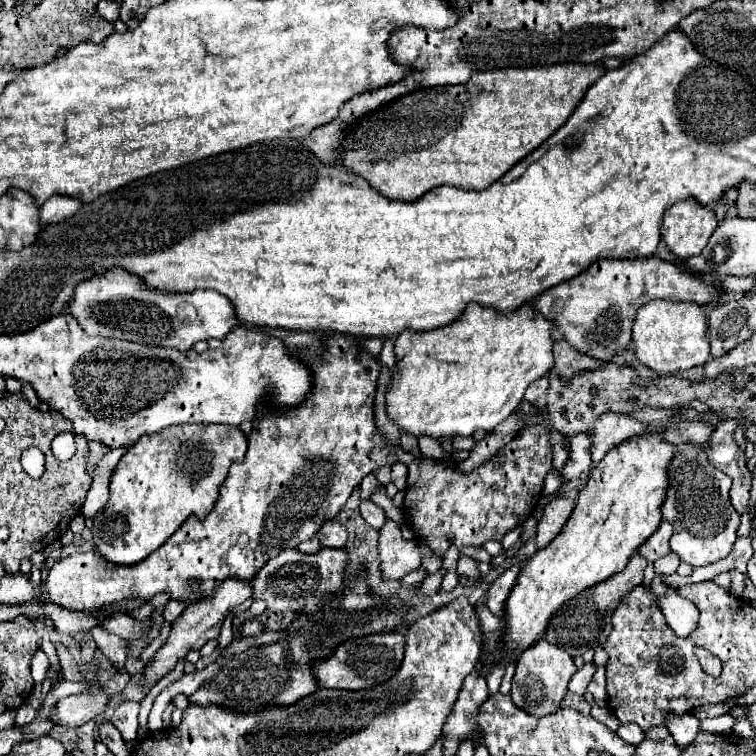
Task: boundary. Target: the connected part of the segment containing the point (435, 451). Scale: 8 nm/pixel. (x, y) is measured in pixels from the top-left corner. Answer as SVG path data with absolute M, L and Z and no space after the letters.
M424 437L424 439L418 439L420 443L420 451L422 451L422 455L426 455L426 457L430 457L430 459L444 459L446 457L446 453L444 453L444 449L436 443L436 441L432 441L432 439L428 439L428 437Z

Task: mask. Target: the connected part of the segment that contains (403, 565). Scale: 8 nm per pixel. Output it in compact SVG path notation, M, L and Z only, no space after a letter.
M386 521L378 531L378 557L382 581L398 581L422 563L420 549L414 541L402 539L400 527L394 521Z

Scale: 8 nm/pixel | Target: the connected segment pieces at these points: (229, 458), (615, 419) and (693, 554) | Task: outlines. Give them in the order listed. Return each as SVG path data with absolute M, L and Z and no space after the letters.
M174 425L152 435L142 435L120 459L110 479L110 499L104 515L94 519L94 545L98 553L118 565L134 565L168 541L168 537L190 517L208 515L218 499L218 487L224 483L232 463L246 455L246 435L238 427L226 425Z
M606 413L602 415L594 427L588 431L594 439L592 445L592 463L596 465L610 449L620 445L626 439L644 435L648 429L648 423L634 419L628 413Z
M680 443L676 447L676 453L668 463L668 491L662 503L662 517L674 527L670 549L692 567L726 557L736 541L740 515L734 511L728 497L730 483L732 479L726 473L710 467L704 447L692 443Z

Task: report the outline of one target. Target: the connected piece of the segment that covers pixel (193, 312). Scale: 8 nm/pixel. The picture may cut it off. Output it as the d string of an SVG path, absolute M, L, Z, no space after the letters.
M122 267L108 271L106 275L94 275L86 283L76 285L68 303L68 313L80 323L90 337L124 339L134 343L190 349L200 339L224 339L228 331L240 323L234 319L230 301L216 291L190 291L182 295L166 295L166 291L150 291L142 287L134 275L126 275Z

